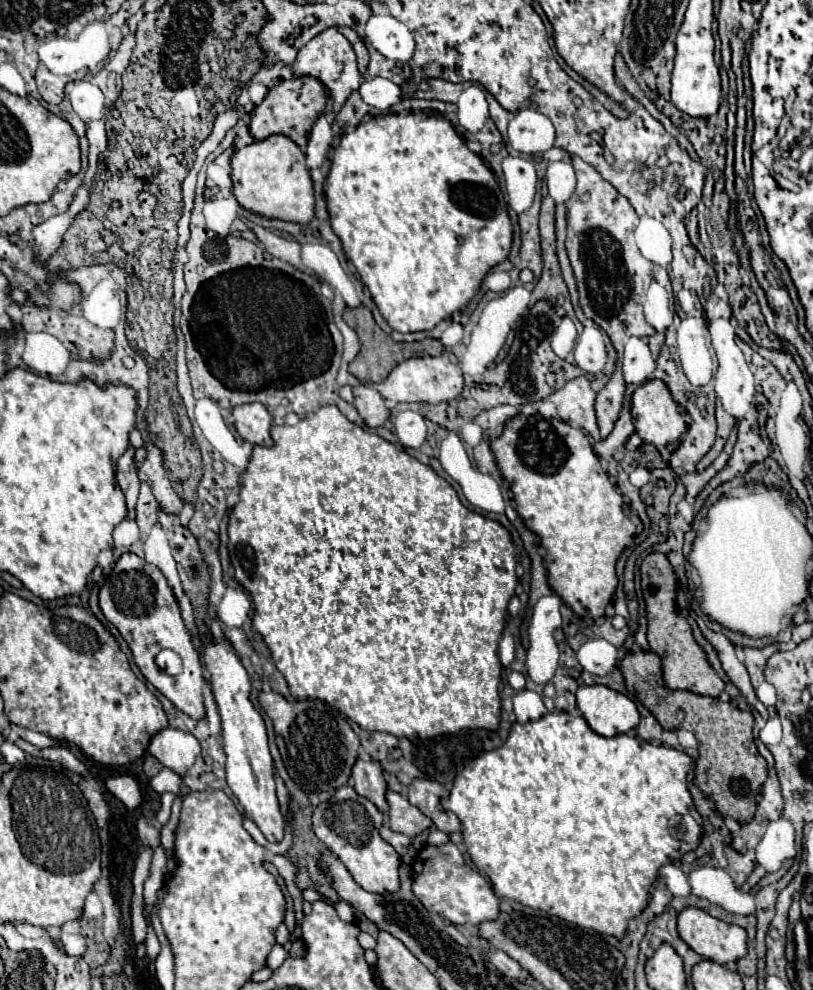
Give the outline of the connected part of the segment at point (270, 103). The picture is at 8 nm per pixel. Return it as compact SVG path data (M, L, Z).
M297 76L293 80L281 80L269 90L265 100L251 112L251 124L249 124L251 134L255 140L265 140L273 134L283 134L291 138L297 146L305 148L317 116L325 110L325 102L327 102L327 90L317 78Z

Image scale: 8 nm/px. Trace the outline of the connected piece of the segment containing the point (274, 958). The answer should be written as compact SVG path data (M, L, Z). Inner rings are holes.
M275 944L268 955L266 966L271 970L276 970L284 962L288 952L279 944Z

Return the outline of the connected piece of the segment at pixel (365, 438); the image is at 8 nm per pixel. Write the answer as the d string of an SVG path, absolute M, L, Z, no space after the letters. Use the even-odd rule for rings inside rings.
M323 406L295 426L273 426L273 440L273 448L253 448L251 462L241 482L239 502L229 514L229 554L235 566L235 578L249 590L255 602L253 628L269 646L271 658L285 676L291 694L295 698L325 700L365 730L389 732L409 740L453 734L465 728L497 730L501 712L501 662L497 646L505 628L507 604L517 586L517 560L509 530L465 508L453 486L431 466L421 464L403 448L349 422L337 406Z

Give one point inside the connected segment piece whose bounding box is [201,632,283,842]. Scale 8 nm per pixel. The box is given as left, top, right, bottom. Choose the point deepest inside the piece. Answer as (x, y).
(249, 765)

